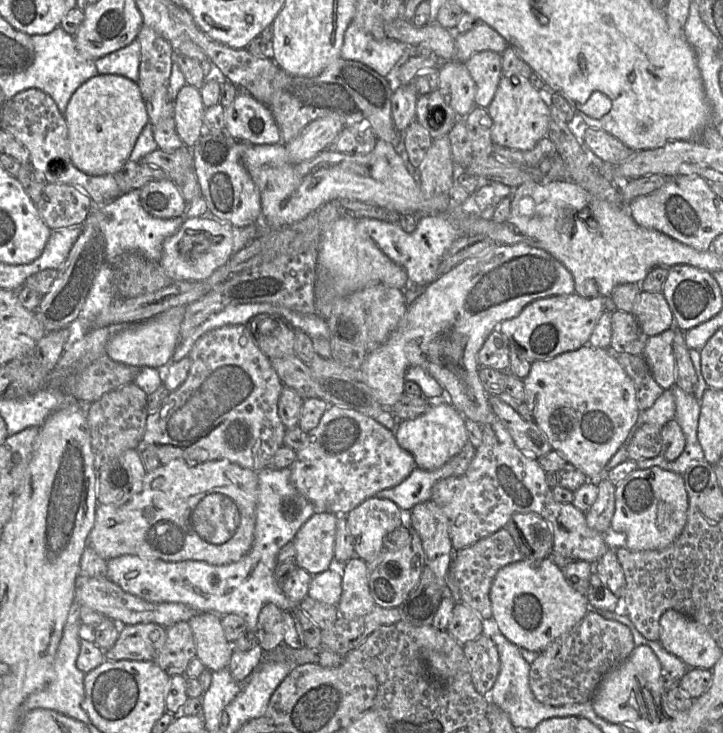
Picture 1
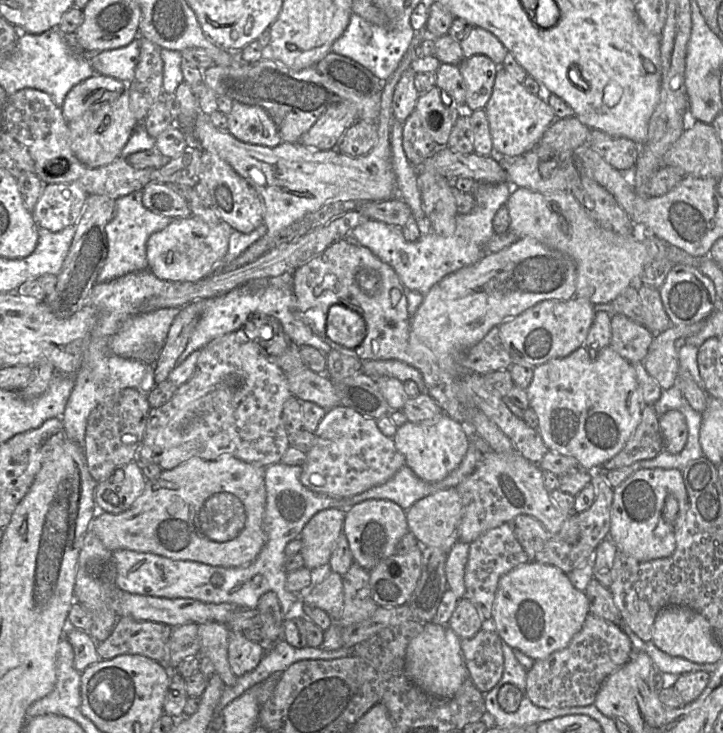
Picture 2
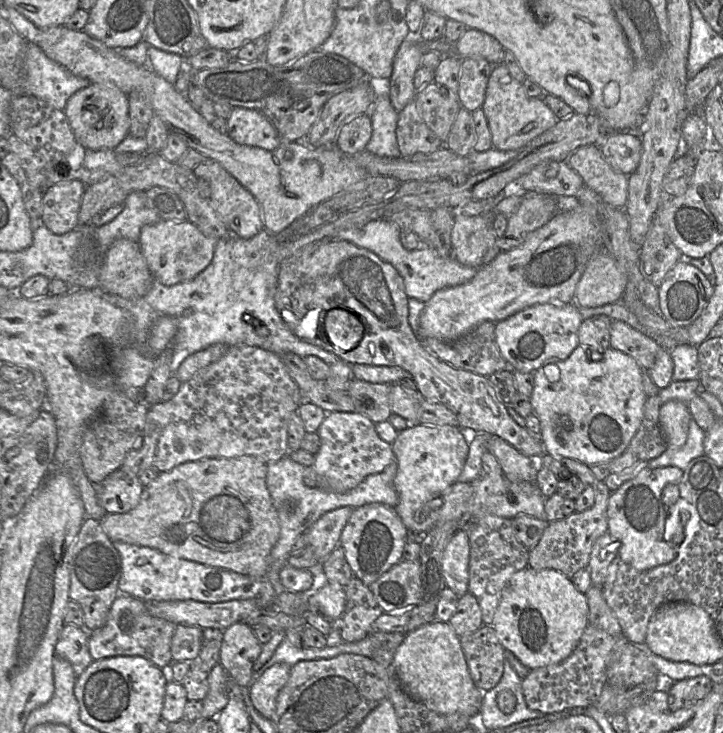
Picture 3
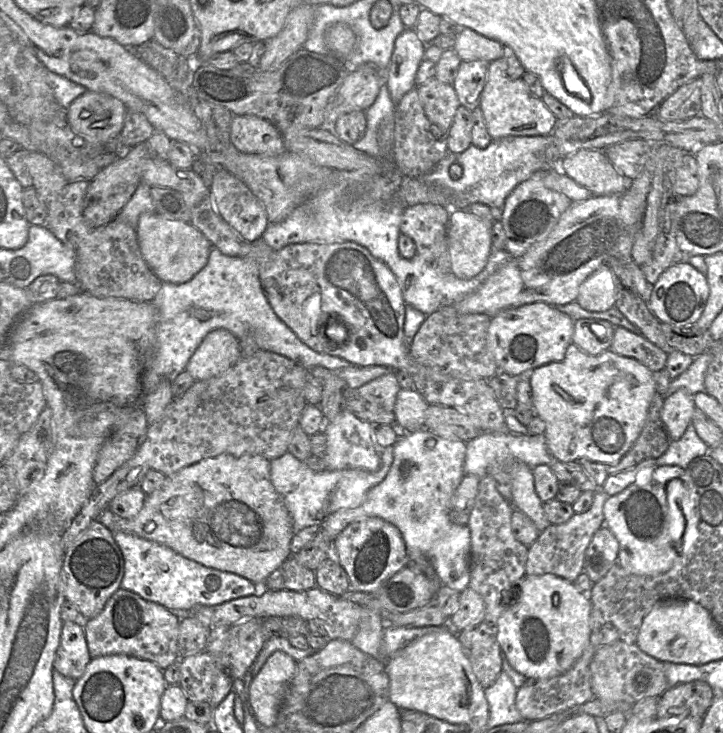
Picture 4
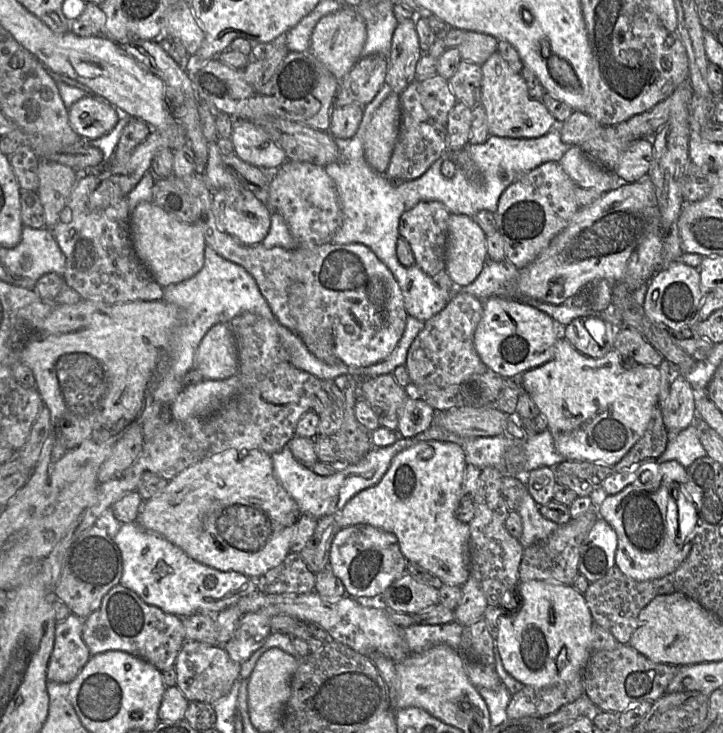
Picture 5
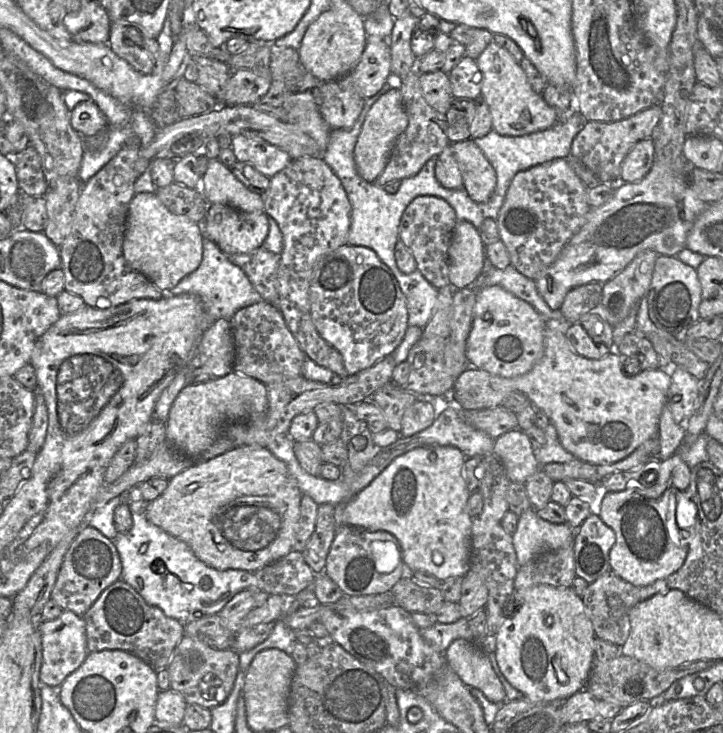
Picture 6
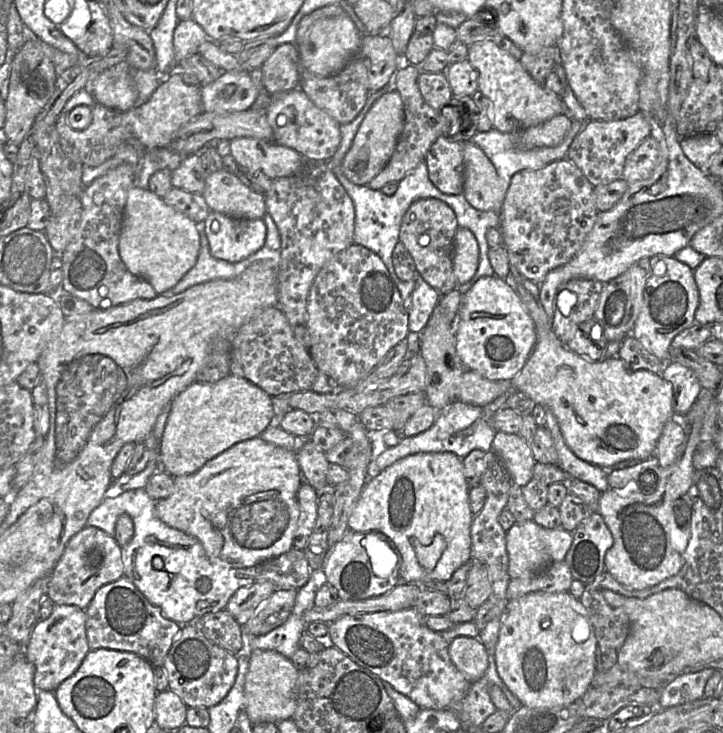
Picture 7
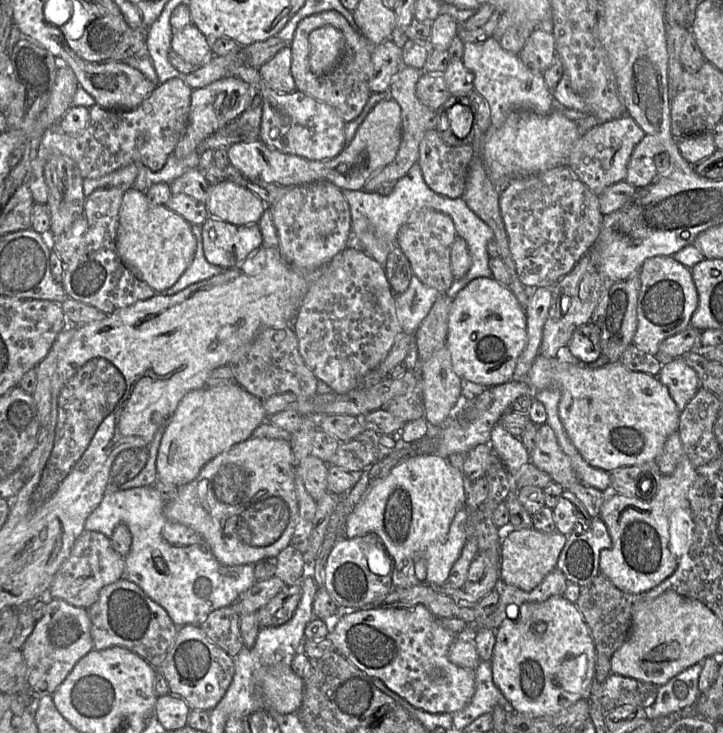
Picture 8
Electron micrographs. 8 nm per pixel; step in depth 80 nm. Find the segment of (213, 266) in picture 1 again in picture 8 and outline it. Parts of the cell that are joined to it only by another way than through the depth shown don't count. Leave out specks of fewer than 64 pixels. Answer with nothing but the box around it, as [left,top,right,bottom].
[116,187,196,293]

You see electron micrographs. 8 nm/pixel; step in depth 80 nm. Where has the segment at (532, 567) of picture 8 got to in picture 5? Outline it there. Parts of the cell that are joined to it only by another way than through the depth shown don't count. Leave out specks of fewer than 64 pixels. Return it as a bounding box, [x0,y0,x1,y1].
[517,490,559,549]

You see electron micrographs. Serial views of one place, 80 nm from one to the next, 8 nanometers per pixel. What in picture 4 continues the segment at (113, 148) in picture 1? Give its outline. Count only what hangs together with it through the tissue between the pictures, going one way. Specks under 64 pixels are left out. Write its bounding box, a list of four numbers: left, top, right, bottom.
[66,90,126,144]

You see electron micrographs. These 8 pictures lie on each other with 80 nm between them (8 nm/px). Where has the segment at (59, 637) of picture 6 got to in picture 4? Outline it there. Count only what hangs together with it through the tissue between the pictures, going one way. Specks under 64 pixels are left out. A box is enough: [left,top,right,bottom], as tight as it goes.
[53,622,91,680]

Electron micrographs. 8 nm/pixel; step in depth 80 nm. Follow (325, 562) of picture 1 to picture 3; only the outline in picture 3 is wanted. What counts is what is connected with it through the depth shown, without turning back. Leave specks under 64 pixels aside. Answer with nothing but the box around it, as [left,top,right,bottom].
[305,506,354,562]

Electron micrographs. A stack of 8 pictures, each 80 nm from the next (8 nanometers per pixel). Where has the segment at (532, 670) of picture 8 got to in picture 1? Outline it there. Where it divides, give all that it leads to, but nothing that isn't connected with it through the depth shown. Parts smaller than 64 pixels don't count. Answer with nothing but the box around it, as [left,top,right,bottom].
[490,557,590,652]

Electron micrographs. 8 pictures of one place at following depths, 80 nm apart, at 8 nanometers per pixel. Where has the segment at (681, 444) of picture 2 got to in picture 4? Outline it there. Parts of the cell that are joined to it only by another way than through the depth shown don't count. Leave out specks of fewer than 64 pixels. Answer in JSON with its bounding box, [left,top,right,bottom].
[661,389,695,441]

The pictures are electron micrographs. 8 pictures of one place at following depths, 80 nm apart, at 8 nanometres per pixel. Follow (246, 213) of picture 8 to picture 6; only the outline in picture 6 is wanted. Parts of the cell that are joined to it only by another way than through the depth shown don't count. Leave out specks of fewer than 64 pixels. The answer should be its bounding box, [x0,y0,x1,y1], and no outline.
[200,158,264,212]

